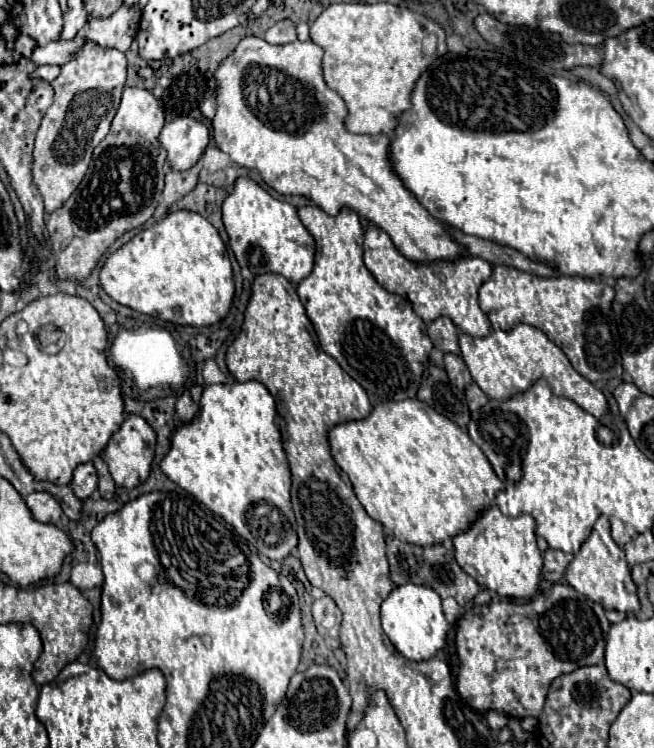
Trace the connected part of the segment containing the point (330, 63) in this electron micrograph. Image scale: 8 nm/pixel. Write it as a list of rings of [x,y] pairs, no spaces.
[[[391,3],[329,5],[315,19],[311,25],[311,41],[325,49],[323,77],[347,105],[347,131],[389,135],[395,129],[395,115],[407,107],[407,95],[411,95],[415,79],[435,59],[423,57],[421,53],[421,41],[427,33],[437,35],[437,57],[443,55],[447,51],[443,29],[429,17]]]

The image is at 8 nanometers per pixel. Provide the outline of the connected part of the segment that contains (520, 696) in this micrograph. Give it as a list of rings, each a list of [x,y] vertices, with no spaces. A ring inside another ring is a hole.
[[[553,585],[549,595],[539,595],[537,599],[519,603],[519,601],[493,601],[489,605],[475,605],[457,625],[455,647],[459,655],[459,677],[457,677],[457,691],[467,701],[469,707],[477,711],[501,711],[507,717],[525,719],[525,717],[539,717],[549,685],[555,677],[571,673],[579,667],[599,665],[603,663],[605,653],[605,635],[611,623],[605,619],[605,609],[579,595],[571,585]]]

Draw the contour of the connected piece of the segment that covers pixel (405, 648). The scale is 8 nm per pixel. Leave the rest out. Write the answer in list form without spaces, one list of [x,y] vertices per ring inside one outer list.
[[[401,585],[391,591],[391,595],[381,605],[381,625],[389,641],[395,645],[395,649],[411,659],[411,661],[425,661],[437,655],[445,647],[449,623],[441,609],[441,597],[431,589],[423,585]]]

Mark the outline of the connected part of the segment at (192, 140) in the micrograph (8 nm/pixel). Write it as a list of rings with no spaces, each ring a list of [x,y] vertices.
[[[175,119],[159,133],[159,143],[167,151],[167,163],[175,171],[193,167],[209,141],[211,133],[207,125],[195,119]]]

